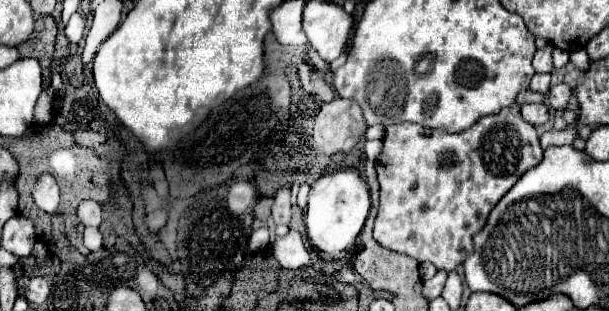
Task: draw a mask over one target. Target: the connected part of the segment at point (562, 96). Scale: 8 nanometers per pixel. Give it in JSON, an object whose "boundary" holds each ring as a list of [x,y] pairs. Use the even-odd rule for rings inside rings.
{"boundary":[[[558,83],[558,85],[550,87],[550,93],[548,93],[550,107],[554,107],[554,109],[566,109],[566,105],[570,101],[570,95],[572,95],[572,89],[566,83]]]}

